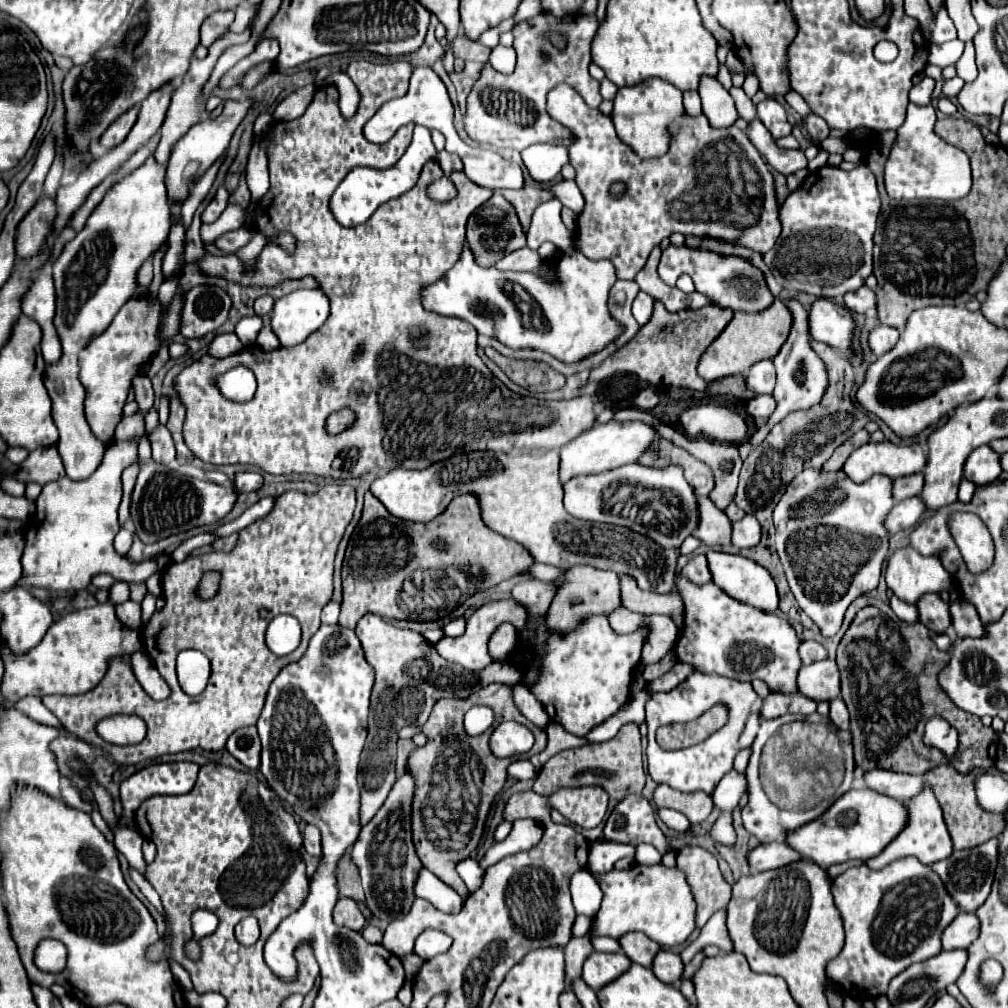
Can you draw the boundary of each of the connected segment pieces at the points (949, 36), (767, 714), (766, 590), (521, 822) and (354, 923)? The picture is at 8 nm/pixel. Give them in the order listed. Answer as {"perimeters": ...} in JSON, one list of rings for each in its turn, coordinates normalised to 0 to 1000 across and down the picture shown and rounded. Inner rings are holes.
{"perimeters":[[[[935,9],[929,15],[929,23],[927,23],[927,31],[925,31],[925,43],[933,45],[938,41],[946,41],[948,39],[948,27],[944,27],[944,19],[940,17],[938,9]]],[[[764,688],[756,701],[754,701],[754,707],[758,713],[768,713],[768,711],[774,711],[774,709],[780,709],[780,707],[796,707],[796,709],[804,709],[808,707],[812,701],[810,695],[794,689],[794,688]]],[[[702,547],[700,555],[704,559],[704,568],[706,568],[706,578],[712,580],[718,588],[724,588],[730,596],[736,596],[738,600],[756,604],[756,606],[770,606],[772,604],[772,588],[768,574],[760,564],[756,564],[752,559],[736,553],[736,551],[726,551],[726,549],[714,549],[714,547]]],[[[514,813],[508,816],[508,824],[504,826],[504,830],[496,836],[490,836],[482,848],[476,852],[476,860],[484,862],[486,858],[494,856],[496,850],[500,848],[508,848],[512,844],[522,844],[526,840],[530,840],[538,830],[538,818],[534,818],[528,813]]],[[[336,891],[331,900],[331,916],[357,924],[361,920],[363,912],[353,894],[349,894],[347,891]]]]}

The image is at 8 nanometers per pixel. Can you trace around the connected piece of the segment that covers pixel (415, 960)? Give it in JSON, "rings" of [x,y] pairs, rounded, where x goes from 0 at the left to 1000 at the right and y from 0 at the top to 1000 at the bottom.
{"rings":[[[407,945],[407,947],[403,947],[399,950],[399,957],[402,963],[402,973],[411,973],[413,965],[415,965],[415,961],[417,961],[417,957],[421,955],[421,951],[417,951],[415,947],[411,947],[411,945]]]}

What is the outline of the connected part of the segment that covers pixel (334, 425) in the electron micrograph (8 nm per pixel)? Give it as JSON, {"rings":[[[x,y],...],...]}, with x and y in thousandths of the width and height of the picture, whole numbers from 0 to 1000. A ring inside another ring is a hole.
{"rings":[[[339,406],[339,408],[331,410],[331,412],[327,412],[327,416],[325,416],[325,428],[327,430],[337,430],[339,426],[343,426],[349,420],[349,416],[351,416],[351,410],[345,408],[345,406]]]}

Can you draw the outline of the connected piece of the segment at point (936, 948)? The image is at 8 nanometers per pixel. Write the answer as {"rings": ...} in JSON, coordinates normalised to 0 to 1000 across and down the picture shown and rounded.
{"rings":[[[895,850],[881,856],[873,864],[861,862],[859,858],[843,860],[825,874],[825,888],[837,914],[839,936],[833,947],[821,955],[819,967],[823,973],[833,977],[837,985],[853,993],[877,987],[881,981],[881,973],[901,957],[931,947],[935,943],[933,928],[937,920],[950,908],[950,898],[938,886],[933,870],[923,860],[915,858],[909,850]]]}

